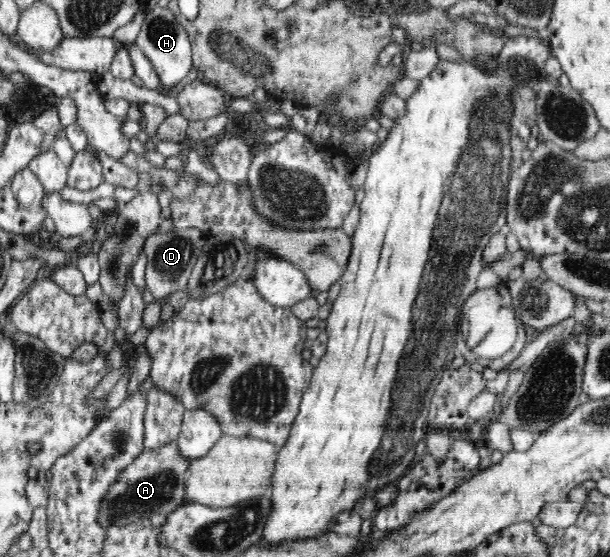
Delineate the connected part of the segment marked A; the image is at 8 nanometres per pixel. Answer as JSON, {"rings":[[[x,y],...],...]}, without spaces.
{"rings":[[[177,440],[157,450],[144,450],[129,467],[121,470],[121,476],[101,498],[101,510],[97,514],[99,525],[107,530],[111,524],[127,526],[142,518],[171,514],[187,501],[185,483],[189,468],[190,460],[182,458]]]}

